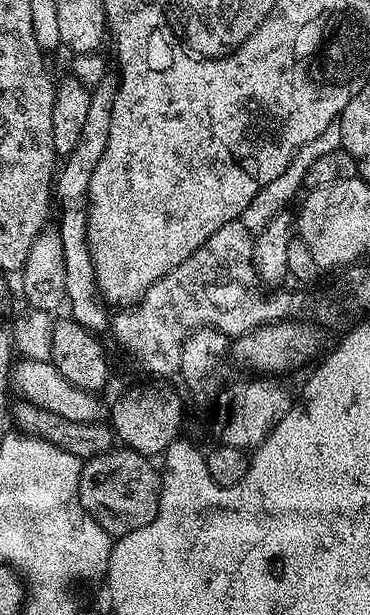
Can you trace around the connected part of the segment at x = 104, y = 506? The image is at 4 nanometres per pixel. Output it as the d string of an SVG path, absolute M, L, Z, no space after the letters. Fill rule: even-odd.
M112 449L83 463L79 500L85 513L112 537L128 535L153 521L159 508L161 475L150 458L130 449Z

